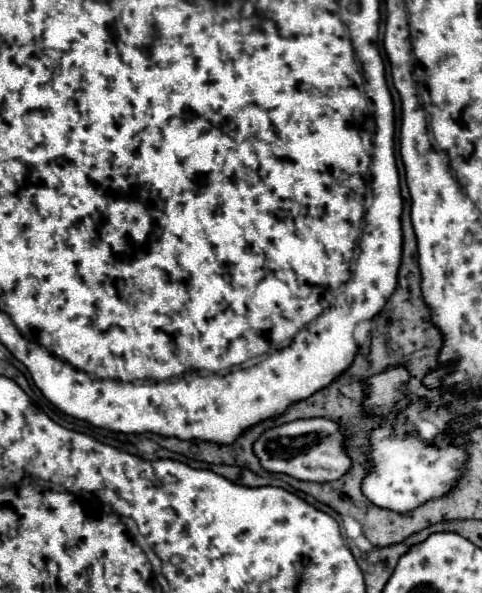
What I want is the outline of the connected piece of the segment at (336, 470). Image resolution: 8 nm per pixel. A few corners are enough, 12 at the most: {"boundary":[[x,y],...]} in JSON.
{"boundary":[[331,418],[271,428],[253,444],[265,470],[331,482],[351,470]]}

